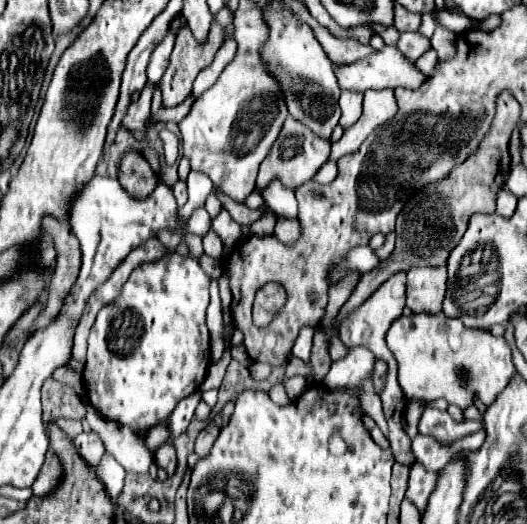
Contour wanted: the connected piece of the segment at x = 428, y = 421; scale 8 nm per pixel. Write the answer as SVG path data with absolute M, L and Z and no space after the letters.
M429 406L425 408L425 412L421 416L421 422L419 422L419 432L421 434L431 434L431 436L435 436L437 440L443 440L443 442L463 438L467 434L473 434L479 428L481 428L481 424L475 422L475 420L459 424L447 412L437 410L437 408L429 408Z

